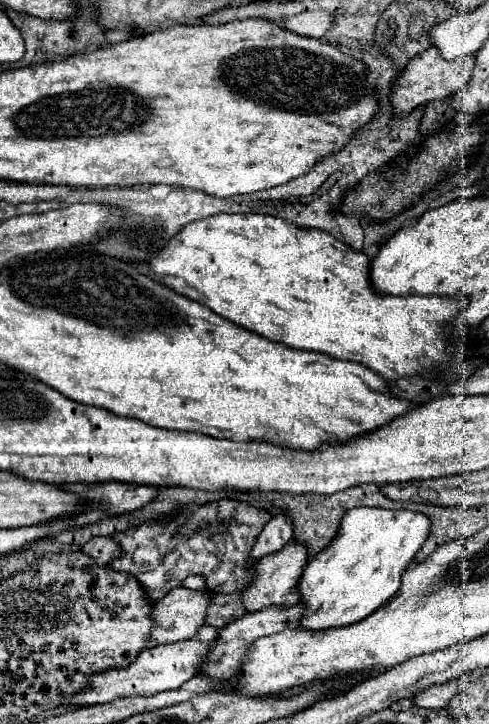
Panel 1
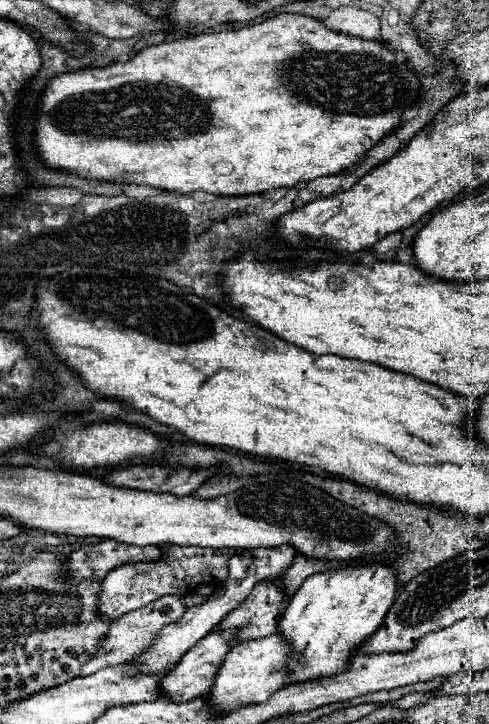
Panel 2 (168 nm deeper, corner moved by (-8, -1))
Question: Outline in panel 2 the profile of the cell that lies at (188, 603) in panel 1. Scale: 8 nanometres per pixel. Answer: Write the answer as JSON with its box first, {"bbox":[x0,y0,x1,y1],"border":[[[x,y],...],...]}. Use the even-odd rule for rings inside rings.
{"bbox":[80,594,186,676],"border":[[[168,594],[168,596],[162,596],[162,598],[154,600],[154,602],[150,602],[144,608],[138,608],[138,610],[128,612],[122,618],[114,620],[114,624],[110,626],[110,632],[106,634],[106,638],[104,638],[104,642],[100,646],[102,650],[98,650],[98,654],[86,666],[82,666],[80,676],[94,674],[100,668],[114,666],[114,664],[124,664],[124,662],[130,662],[130,660],[142,656],[156,642],[158,630],[162,630],[168,624],[178,622],[178,618],[182,618],[184,612],[186,612],[186,604],[182,602],[182,596],[170,596]]]}

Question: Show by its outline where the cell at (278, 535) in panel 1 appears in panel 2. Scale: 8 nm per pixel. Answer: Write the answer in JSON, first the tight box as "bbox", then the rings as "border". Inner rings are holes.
{"bbox":[130,546,296,674],"border":[[[276,546],[276,548],[252,548],[252,550],[242,550],[238,554],[234,554],[228,562],[230,568],[230,576],[228,580],[216,590],[214,596],[210,596],[210,600],[202,606],[192,606],[186,610],[186,614],[182,616],[182,620],[178,620],[172,626],[166,626],[164,630],[158,632],[158,640],[154,642],[154,646],[150,646],[150,650],[140,656],[138,660],[132,662],[130,674],[152,674],[158,670],[164,670],[166,666],[170,666],[170,662],[178,662],[186,650],[190,650],[200,638],[204,638],[206,634],[210,634],[220,622],[222,618],[232,612],[242,600],[246,600],[246,596],[252,592],[252,588],[262,582],[262,580],[270,580],[270,578],[282,578],[288,570],[288,566],[292,564],[296,550],[294,546]]]}

